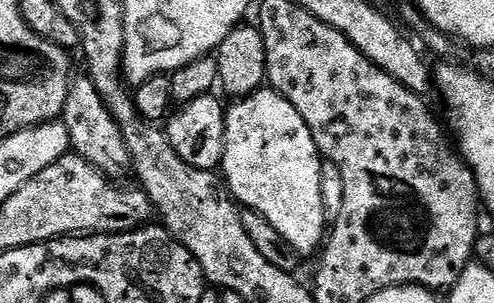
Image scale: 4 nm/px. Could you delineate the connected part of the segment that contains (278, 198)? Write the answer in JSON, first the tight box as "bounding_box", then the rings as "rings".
{"bounding_box":[221,89,329,257],"rings":[[[260,89],[231,104],[226,108],[225,153],[221,168],[226,190],[236,204],[244,208],[247,206],[248,212],[273,225],[273,229],[277,229],[277,233],[281,233],[281,237],[285,237],[285,241],[289,241],[291,248],[298,251],[300,256],[307,257],[315,250],[316,254],[324,242],[325,228],[329,220],[321,197],[324,160],[313,141],[313,135],[309,133],[309,125],[305,125],[301,113],[297,113],[291,102],[278,91]]]}

